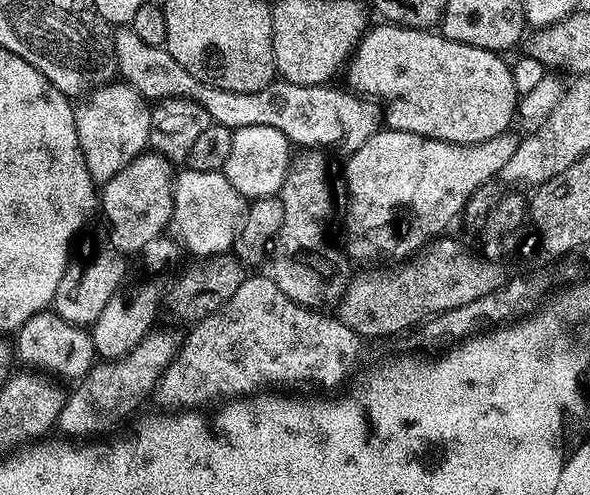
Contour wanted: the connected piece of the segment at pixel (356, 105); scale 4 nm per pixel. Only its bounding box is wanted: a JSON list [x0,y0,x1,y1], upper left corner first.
[112,26,380,154]

